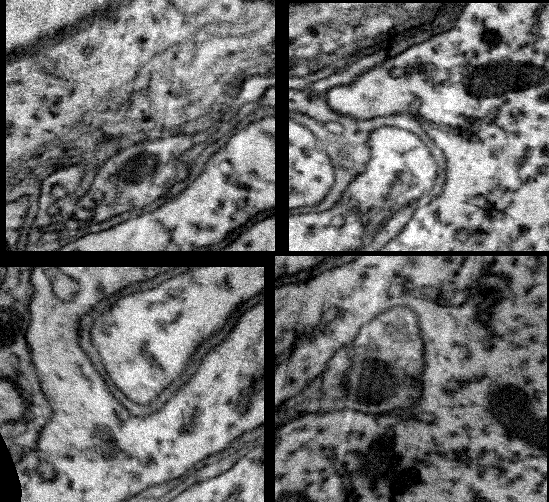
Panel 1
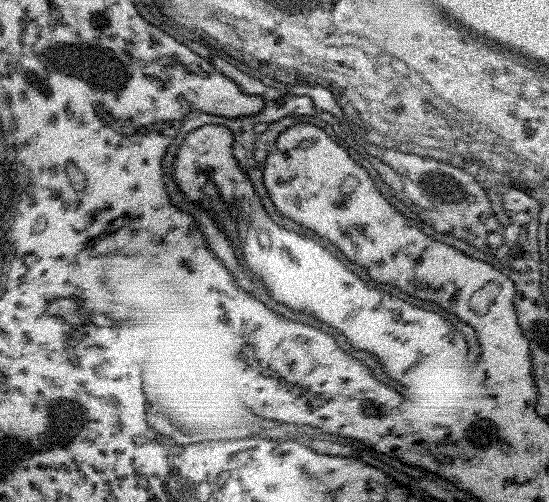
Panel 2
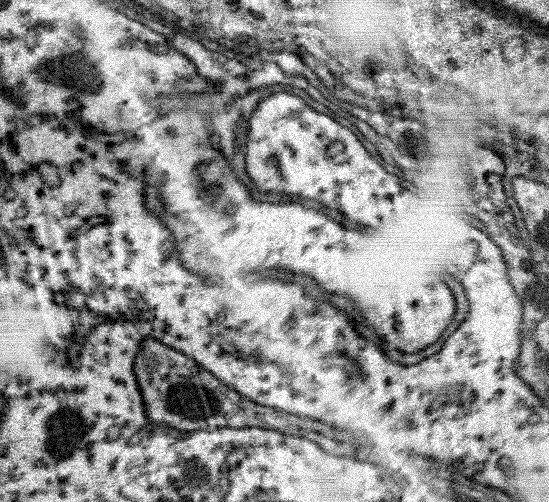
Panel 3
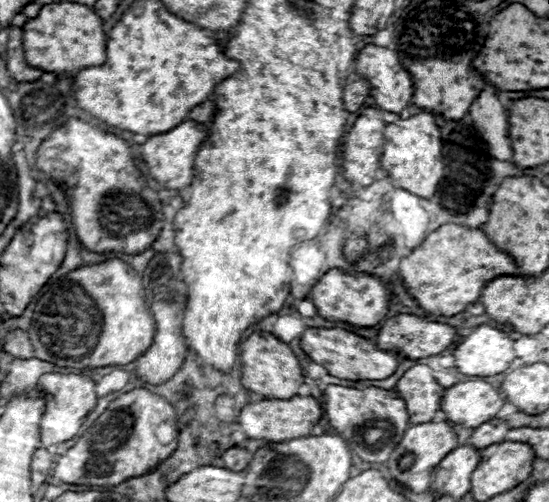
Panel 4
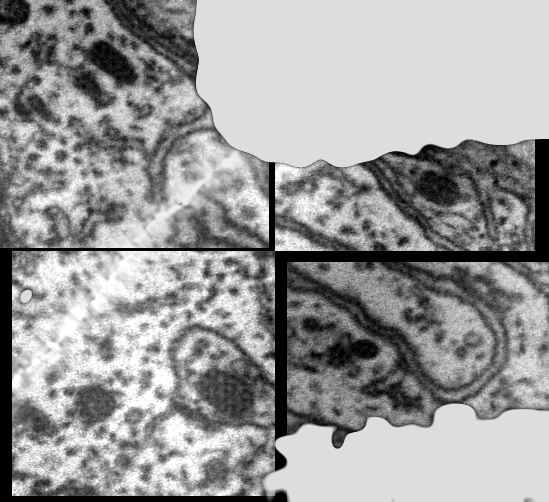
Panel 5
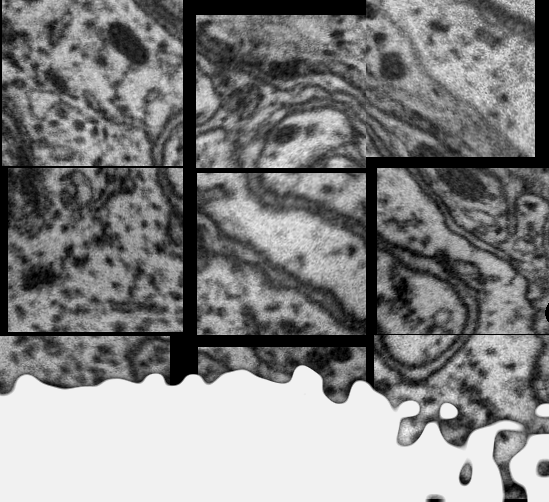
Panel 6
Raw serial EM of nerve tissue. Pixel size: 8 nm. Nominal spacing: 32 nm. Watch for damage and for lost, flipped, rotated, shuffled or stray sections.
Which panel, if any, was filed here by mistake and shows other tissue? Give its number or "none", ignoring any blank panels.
4

